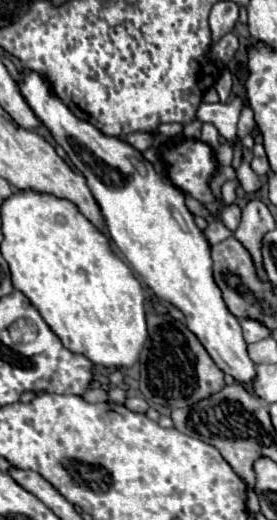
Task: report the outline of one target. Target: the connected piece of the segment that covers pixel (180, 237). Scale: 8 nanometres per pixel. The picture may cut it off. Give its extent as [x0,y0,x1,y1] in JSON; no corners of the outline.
[19,74,255,382]

